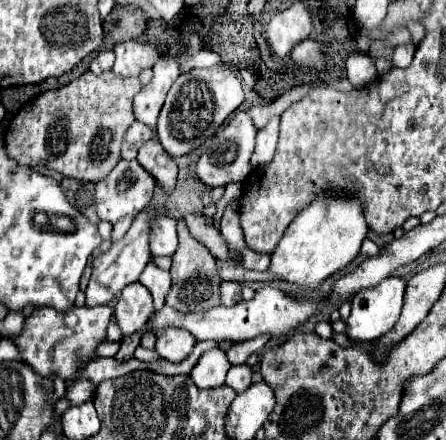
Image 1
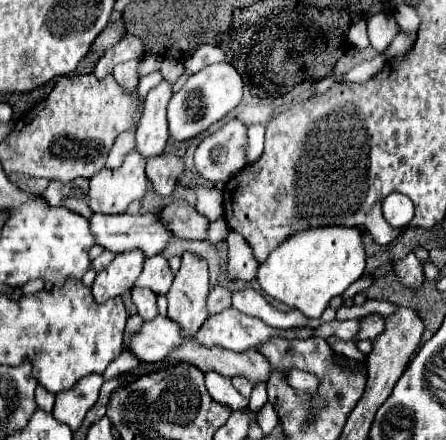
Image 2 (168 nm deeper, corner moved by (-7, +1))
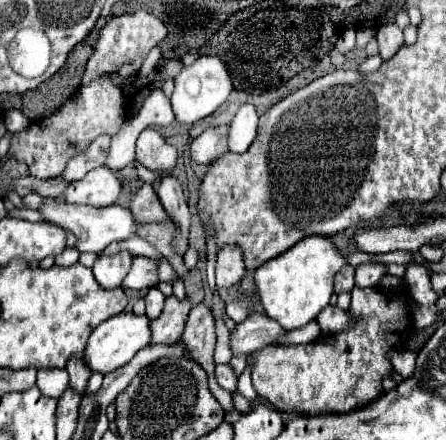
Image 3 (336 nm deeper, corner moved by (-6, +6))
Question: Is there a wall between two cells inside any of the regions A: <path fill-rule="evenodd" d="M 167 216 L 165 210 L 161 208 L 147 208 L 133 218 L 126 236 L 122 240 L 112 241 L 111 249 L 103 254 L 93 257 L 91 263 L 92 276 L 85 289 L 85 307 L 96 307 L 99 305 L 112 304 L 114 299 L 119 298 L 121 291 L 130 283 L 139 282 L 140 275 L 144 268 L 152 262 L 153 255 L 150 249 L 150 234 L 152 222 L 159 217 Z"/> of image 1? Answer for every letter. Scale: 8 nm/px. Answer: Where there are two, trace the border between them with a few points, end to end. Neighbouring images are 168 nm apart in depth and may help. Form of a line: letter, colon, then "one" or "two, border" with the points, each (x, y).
A: one

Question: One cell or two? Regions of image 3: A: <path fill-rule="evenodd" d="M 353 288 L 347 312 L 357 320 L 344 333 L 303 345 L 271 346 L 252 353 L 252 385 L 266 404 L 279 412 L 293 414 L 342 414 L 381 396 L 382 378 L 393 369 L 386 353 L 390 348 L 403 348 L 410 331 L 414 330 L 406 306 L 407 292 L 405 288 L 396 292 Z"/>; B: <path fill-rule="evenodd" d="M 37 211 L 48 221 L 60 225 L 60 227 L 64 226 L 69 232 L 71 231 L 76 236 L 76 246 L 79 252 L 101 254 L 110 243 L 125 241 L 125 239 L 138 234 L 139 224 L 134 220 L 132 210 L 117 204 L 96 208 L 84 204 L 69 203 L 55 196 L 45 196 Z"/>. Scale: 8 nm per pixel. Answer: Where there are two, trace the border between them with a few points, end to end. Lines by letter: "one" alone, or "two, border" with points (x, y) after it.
A: one
B: one

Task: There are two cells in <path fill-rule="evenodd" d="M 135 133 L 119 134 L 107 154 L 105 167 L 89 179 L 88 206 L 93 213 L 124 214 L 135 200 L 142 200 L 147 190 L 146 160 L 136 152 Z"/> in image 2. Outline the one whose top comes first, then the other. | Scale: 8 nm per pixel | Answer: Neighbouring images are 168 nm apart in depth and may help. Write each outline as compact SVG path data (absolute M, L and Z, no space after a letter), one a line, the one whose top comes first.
M131 131L123 132L119 134L115 141L111 145L111 148L107 154L105 162L105 168L114 169L119 168L125 160L127 154L132 153L136 149L135 133Z
M136 150L127 154L119 168L103 169L89 179L87 192L88 206L93 213L124 214L127 207L135 200L142 200L147 190L146 160Z

